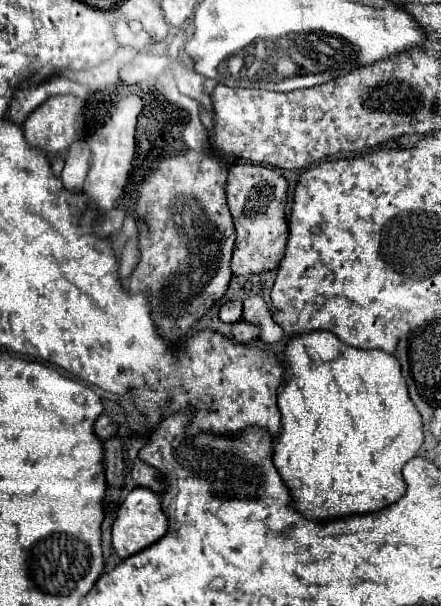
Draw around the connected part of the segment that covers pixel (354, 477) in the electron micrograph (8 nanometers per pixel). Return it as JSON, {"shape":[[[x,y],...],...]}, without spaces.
{"shape":[[[309,331],[309,333],[299,333],[293,339],[289,339],[289,343],[285,347],[283,367],[285,367],[283,383],[281,383],[279,395],[277,395],[277,405],[281,411],[281,433],[275,439],[273,463],[275,463],[275,467],[279,467],[279,473],[283,475],[283,481],[287,483],[287,487],[291,487],[291,495],[293,495],[297,511],[301,511],[309,519],[331,519],[331,517],[351,515],[351,513],[379,511],[379,509],[395,503],[405,491],[401,469],[409,459],[415,457],[415,453],[423,445],[423,419],[421,419],[417,407],[413,405],[413,401],[409,399],[407,383],[401,375],[399,361],[391,353],[385,353],[385,351],[377,351],[377,349],[365,351],[365,349],[351,347],[329,331]]]}

